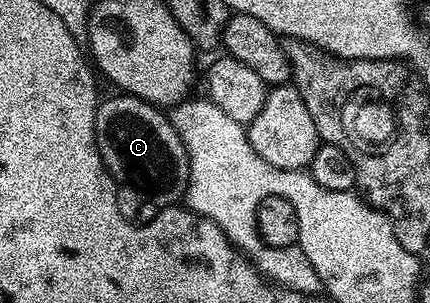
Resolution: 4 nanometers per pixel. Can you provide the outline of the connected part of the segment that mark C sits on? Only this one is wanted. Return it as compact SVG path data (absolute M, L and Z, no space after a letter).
M114 93L111 99L99 102L94 132L100 157L111 175L123 175L132 186L139 187L152 202L158 203L159 208L173 207L185 200L190 176L188 153L163 108L134 95Z

